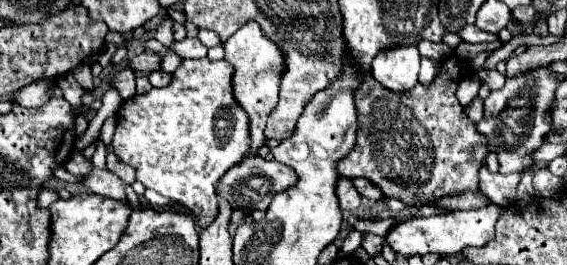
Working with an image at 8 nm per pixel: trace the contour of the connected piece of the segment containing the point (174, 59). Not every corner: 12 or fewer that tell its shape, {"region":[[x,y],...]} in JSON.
{"region":[[170,49],[164,53],[160,69],[174,73],[182,59],[174,55]]}

